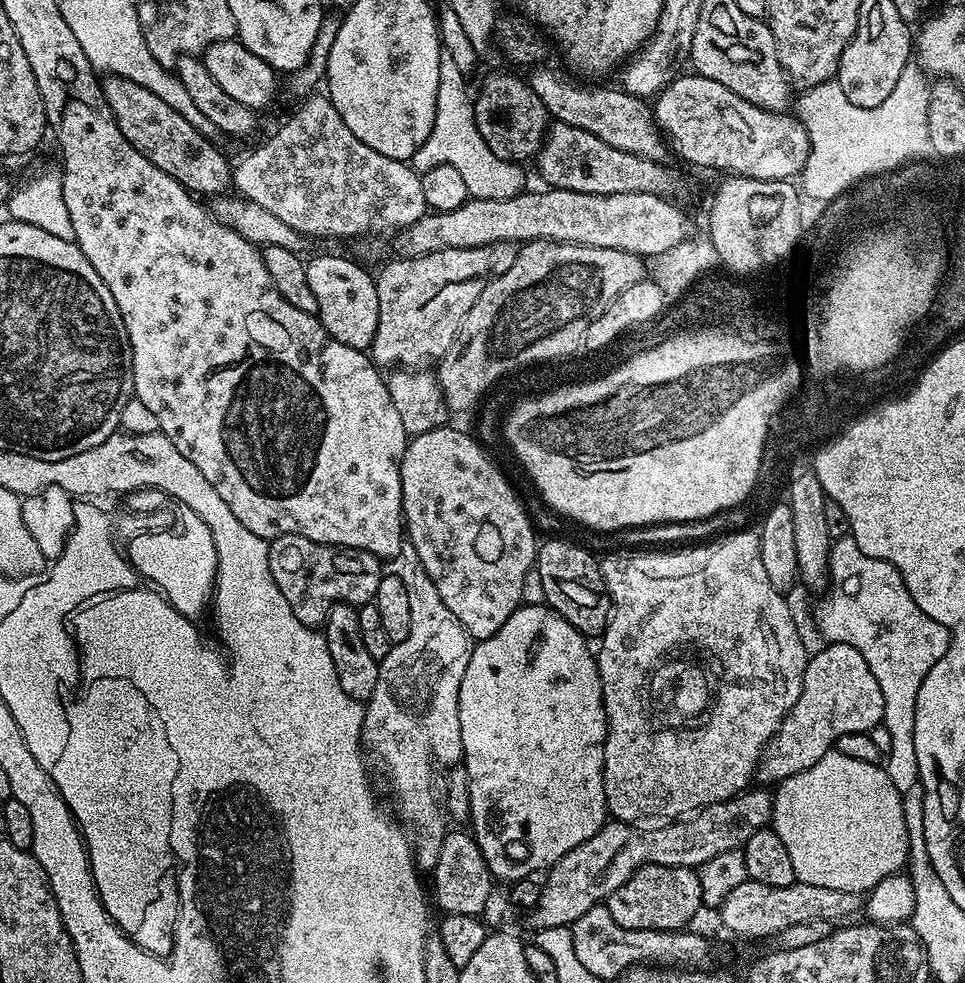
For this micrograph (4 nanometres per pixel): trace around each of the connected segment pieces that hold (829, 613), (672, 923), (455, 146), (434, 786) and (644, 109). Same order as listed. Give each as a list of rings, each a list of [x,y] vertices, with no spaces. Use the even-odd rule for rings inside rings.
[[[850,534],[833,543],[828,574],[828,604],[816,612],[820,632],[827,643],[854,646],[854,650],[866,658],[866,666],[870,666],[874,678],[878,678],[884,703],[882,722],[886,730],[890,730],[892,747],[886,754],[886,771],[903,794],[920,782],[918,753],[914,750],[914,710],[918,706],[918,690],[922,690],[926,674],[934,670],[934,662],[946,654],[949,630],[918,610],[918,602],[910,598],[910,590],[906,590],[906,582],[893,564],[862,554],[858,542],[854,542]]]
[[[644,864],[633,876],[606,901],[610,918],[626,930],[654,930],[655,932],[674,932],[683,929],[702,908],[702,886],[699,871],[678,866]]]
[[[447,54],[440,57],[440,81],[438,82],[438,98],[434,126],[430,130],[430,138],[418,146],[412,155],[411,165],[423,174],[434,166],[454,166],[458,174],[462,174],[462,182],[466,182],[466,190],[473,200],[505,200],[514,198],[525,191],[524,172],[519,163],[503,160],[486,146],[485,139],[475,125],[475,106],[469,94],[465,77],[454,66]]]
[[[406,542],[401,546],[391,564],[391,571],[402,578],[402,586],[406,586],[406,594],[410,597],[410,634],[406,634],[404,640],[395,641],[390,654],[379,661],[378,682],[374,682],[374,690],[364,710],[362,744],[384,763],[388,784],[400,807],[399,819],[407,825],[414,837],[417,869],[430,870],[438,862],[438,850],[444,835],[450,830],[446,806],[448,774],[461,763],[464,754],[462,726],[458,718],[458,694],[462,686],[462,674],[466,674],[466,666],[470,666],[474,641],[462,622],[458,622],[458,618],[446,610],[446,602],[442,602],[434,582],[430,582],[430,574],[426,574],[426,566],[422,566],[422,558],[418,558],[411,543]]]
[[[544,70],[533,71],[536,73],[530,77],[530,83],[534,94],[538,94],[542,106],[545,107],[547,115],[553,121],[566,126],[578,126],[578,130],[586,130],[590,134],[594,134],[594,138],[602,138],[602,142],[606,142],[606,146],[614,146],[618,150],[626,150],[630,154],[638,154],[651,160],[660,160],[663,157],[664,148],[666,152],[666,141],[656,124],[656,117],[647,99],[632,96],[616,86],[614,88],[575,88],[566,77],[559,76],[556,72],[540,71]]]

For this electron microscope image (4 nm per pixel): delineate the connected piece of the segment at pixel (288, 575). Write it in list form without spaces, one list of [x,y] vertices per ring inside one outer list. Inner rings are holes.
[[[283,532],[280,536],[273,536],[268,546],[268,557],[270,558],[270,574],[274,574],[274,582],[278,582],[278,590],[282,590],[282,595],[285,596],[286,602],[290,602],[290,610],[298,618],[298,622],[302,622],[306,626],[316,628],[323,625],[324,621],[328,618],[328,611],[335,604],[355,604],[357,606],[362,604],[371,604],[375,601],[376,591],[378,590],[378,582],[382,575],[381,557],[370,554],[366,550],[358,550],[357,548],[337,548],[335,544],[319,544],[310,538],[302,538],[293,532]]]

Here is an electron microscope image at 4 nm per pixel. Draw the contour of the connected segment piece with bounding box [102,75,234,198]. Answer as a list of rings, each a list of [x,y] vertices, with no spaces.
[[[105,75],[102,87],[106,102],[118,122],[118,130],[122,130],[122,138],[126,138],[126,142],[130,142],[130,146],[134,146],[142,158],[154,162],[158,170],[166,170],[170,178],[201,197],[217,197],[233,187],[233,165],[228,165],[227,158],[215,148],[217,145],[194,130],[194,126],[190,126],[190,122],[186,122],[178,110],[166,106],[158,94],[121,76]]]

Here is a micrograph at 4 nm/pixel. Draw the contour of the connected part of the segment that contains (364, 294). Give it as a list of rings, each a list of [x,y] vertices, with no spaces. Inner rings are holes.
[[[316,256],[306,263],[306,279],[318,301],[316,316],[322,327],[342,346],[371,349],[378,330],[378,290],[373,273],[344,256]]]

